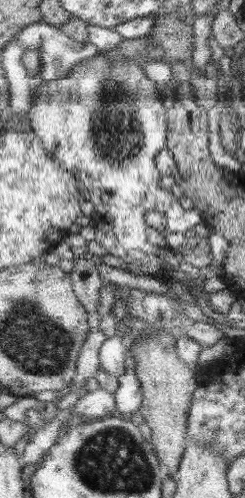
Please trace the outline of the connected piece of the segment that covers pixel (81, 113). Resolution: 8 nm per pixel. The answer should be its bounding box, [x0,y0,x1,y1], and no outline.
[28,53,205,279]

